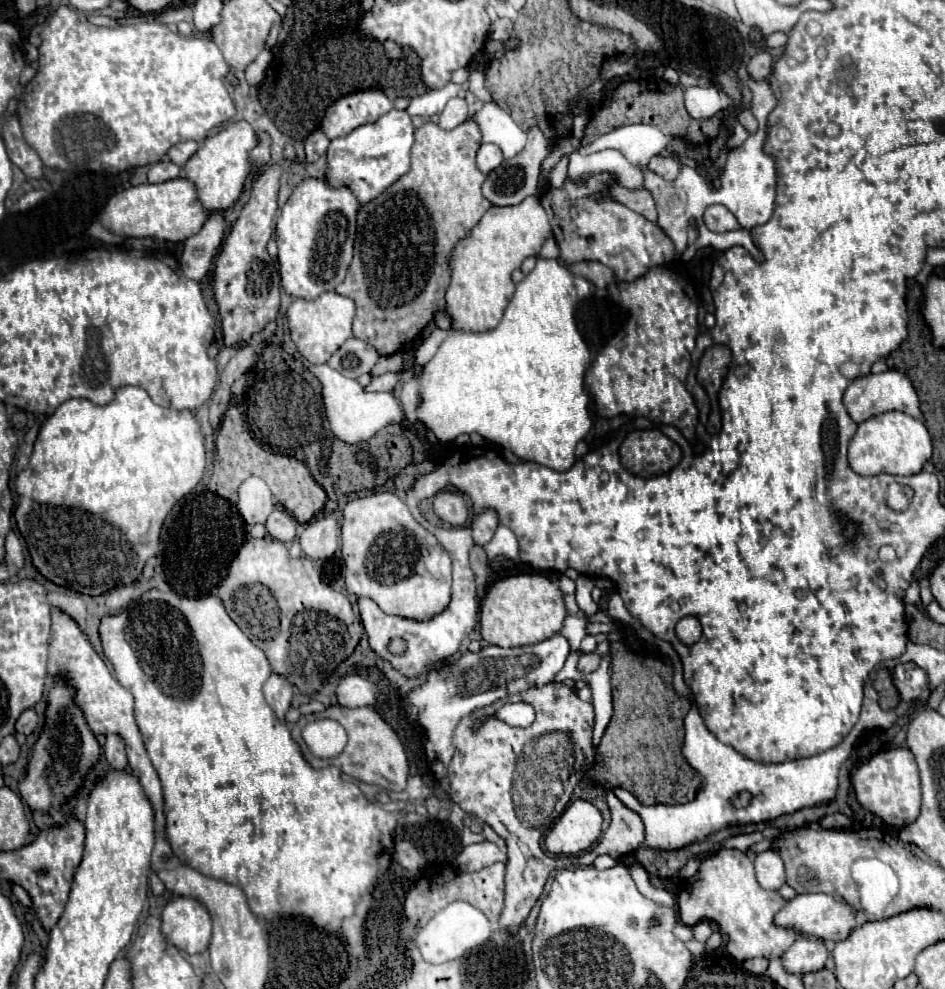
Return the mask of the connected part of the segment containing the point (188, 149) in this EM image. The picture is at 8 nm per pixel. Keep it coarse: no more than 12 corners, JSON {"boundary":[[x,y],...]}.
{"boundary":[[193,142],[175,144],[167,152],[175,164],[185,162],[195,154],[199,144]]}

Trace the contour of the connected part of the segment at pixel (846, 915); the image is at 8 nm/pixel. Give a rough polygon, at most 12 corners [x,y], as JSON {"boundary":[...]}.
{"boundary":[[803,894],[775,924],[821,940],[845,940],[855,910],[837,896]]}

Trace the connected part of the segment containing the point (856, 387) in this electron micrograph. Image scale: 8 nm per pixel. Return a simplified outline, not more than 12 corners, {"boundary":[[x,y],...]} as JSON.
{"boundary":[[887,370],[855,378],[843,404],[859,424],[899,410],[923,418],[911,380]]}

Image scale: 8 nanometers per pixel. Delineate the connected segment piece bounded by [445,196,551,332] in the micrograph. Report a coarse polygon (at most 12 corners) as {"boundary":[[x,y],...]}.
{"boundary":[[539,196],[491,206],[451,256],[451,330],[495,328],[551,224]]}

